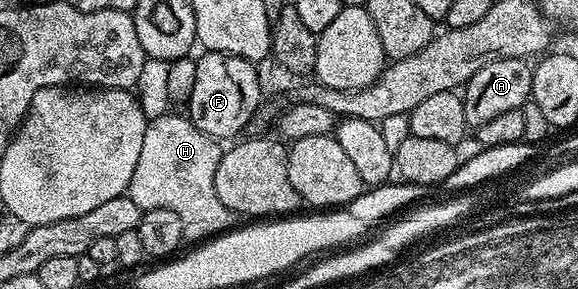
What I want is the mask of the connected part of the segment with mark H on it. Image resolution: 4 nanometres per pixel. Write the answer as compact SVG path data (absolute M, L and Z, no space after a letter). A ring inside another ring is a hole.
M168 111L145 126L143 151L139 151L139 163L135 163L127 195L143 211L175 211L183 222L186 242L201 243L232 230L235 215L223 207L223 203L219 203L219 195L215 195L215 171L222 152L223 145L218 138L199 131L188 116L181 114L180 117L175 111Z

